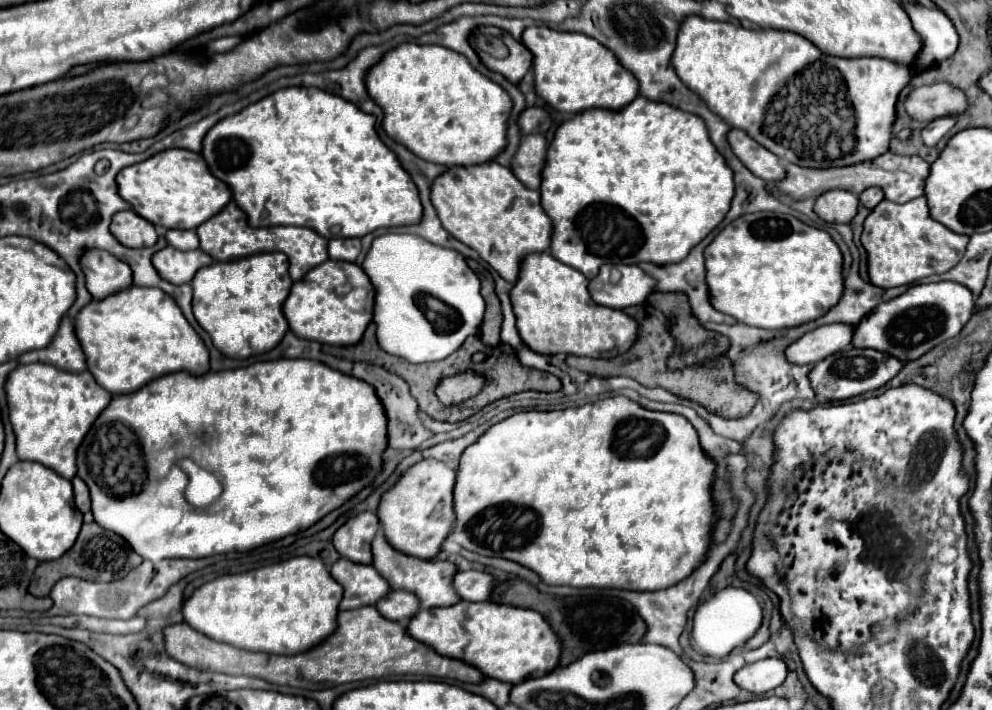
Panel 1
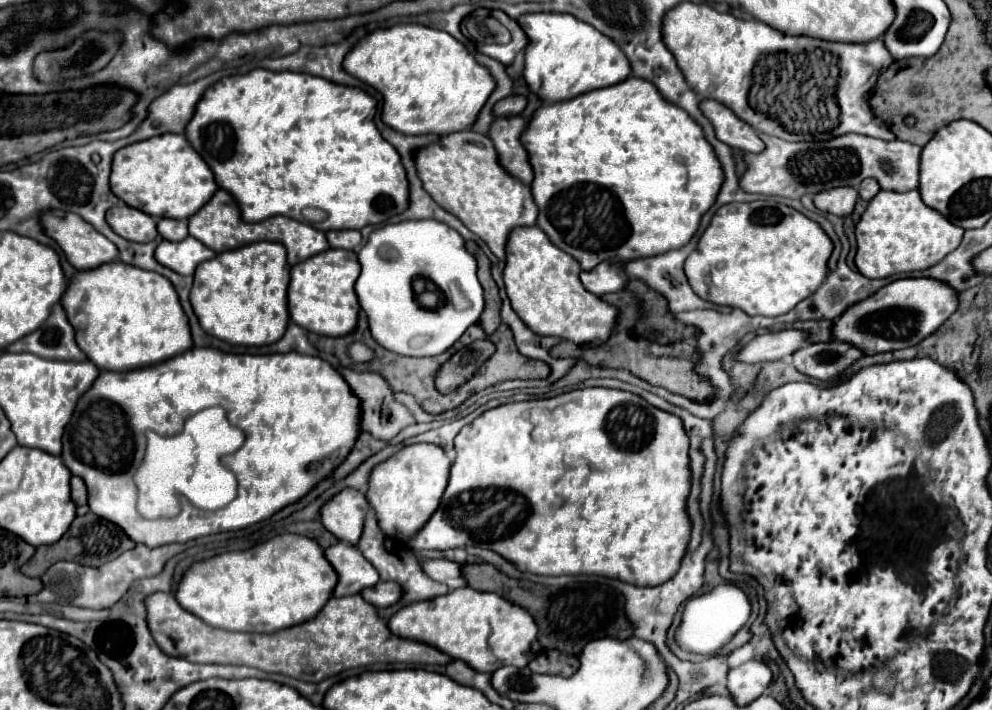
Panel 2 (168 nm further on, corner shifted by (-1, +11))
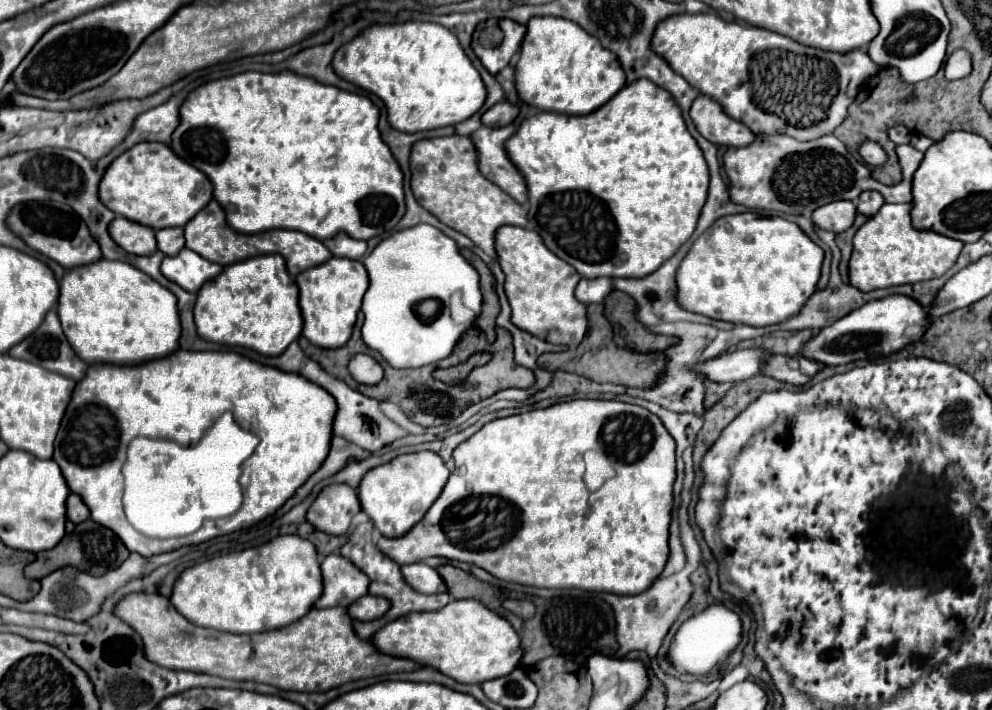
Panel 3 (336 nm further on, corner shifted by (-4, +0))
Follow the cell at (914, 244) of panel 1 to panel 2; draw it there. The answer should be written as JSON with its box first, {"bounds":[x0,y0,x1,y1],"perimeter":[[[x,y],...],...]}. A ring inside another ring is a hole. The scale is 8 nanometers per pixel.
{"bounds":[854,189,964,279],"perimeter":[[[916,189],[906,193],[880,191],[856,225],[858,251],[854,263],[858,271],[868,279],[884,279],[896,273],[924,271],[940,263],[948,253],[952,253],[962,241],[964,229],[958,229],[938,215],[934,209],[922,203]]]}

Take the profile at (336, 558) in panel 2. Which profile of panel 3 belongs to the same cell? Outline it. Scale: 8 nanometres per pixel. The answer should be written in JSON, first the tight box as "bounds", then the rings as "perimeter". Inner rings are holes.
{"bounds":[315,554,369,608],"perimeter":[[[341,554],[325,556],[321,562],[321,574],[325,588],[315,608],[333,608],[337,604],[347,608],[353,600],[359,600],[369,592],[369,578]]]}

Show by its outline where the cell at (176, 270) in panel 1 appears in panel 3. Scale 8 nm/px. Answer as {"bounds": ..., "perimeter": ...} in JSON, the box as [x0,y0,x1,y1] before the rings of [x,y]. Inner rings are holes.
{"bounds":[161,248,223,292],"perimeter":[[[183,248],[177,256],[165,256],[161,262],[161,272],[189,292],[197,292],[205,280],[211,280],[221,270],[223,266],[205,260],[189,248]]]}

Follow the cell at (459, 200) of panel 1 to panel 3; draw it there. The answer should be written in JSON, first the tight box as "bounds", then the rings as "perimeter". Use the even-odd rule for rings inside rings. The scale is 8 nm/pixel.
{"bounds":[411,136,527,258],"perimeter":[[[469,136],[417,142],[411,150],[411,174],[411,190],[417,202],[449,228],[469,236],[491,258],[497,258],[495,232],[501,226],[527,226],[527,208],[481,174],[477,148]]]}

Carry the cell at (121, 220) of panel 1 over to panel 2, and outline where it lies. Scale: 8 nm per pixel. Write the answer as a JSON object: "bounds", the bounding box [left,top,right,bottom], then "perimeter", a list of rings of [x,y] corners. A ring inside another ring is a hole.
{"bounds":[106,205,156,243],"perimeter":[[[116,205],[106,213],[108,225],[124,239],[136,241],[136,243],[148,243],[154,241],[156,231],[156,219],[134,209],[128,205]]]}

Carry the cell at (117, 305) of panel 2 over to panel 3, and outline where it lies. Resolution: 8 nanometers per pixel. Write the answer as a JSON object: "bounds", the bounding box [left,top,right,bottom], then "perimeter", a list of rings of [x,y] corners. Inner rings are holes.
{"bounds":[57,258,181,366],"perimeter":[[[101,258],[99,264],[69,270],[69,274],[65,274],[61,280],[57,314],[71,348],[87,364],[109,362],[115,366],[137,366],[141,362],[165,358],[175,350],[179,350],[181,322],[177,312],[177,298],[165,286],[149,278],[145,272],[139,272],[137,268],[125,262],[113,262]]]}

